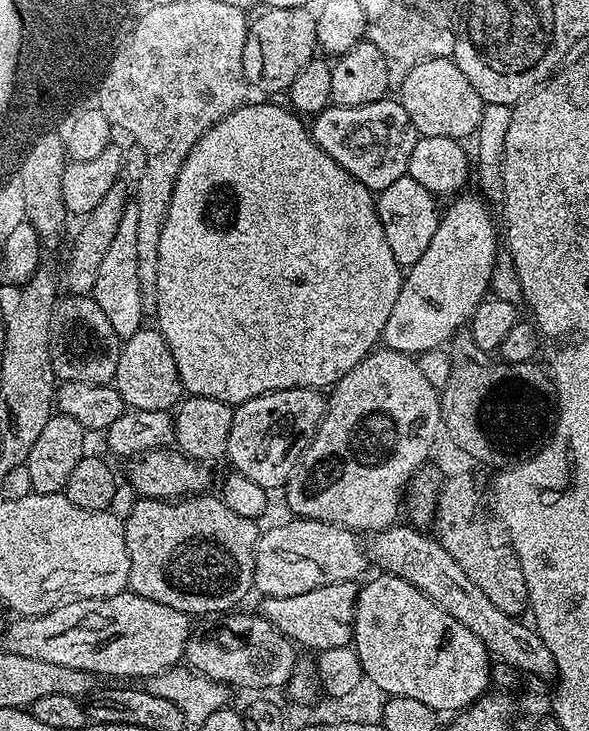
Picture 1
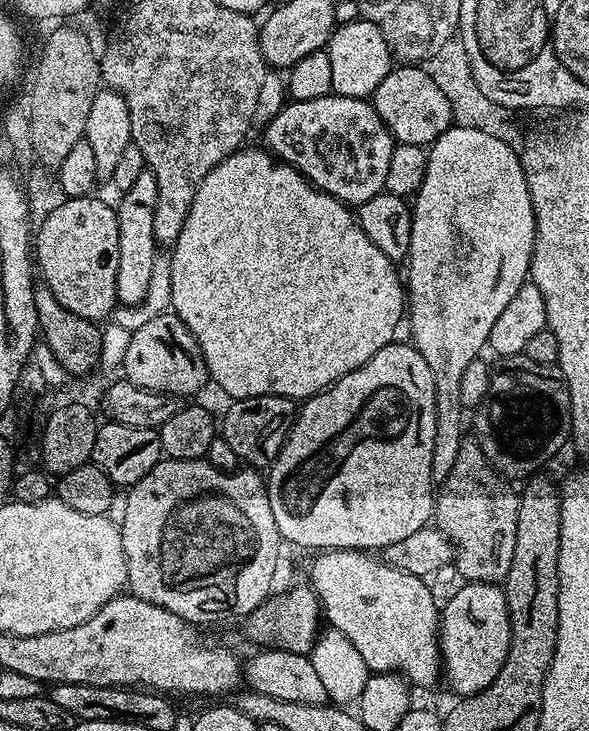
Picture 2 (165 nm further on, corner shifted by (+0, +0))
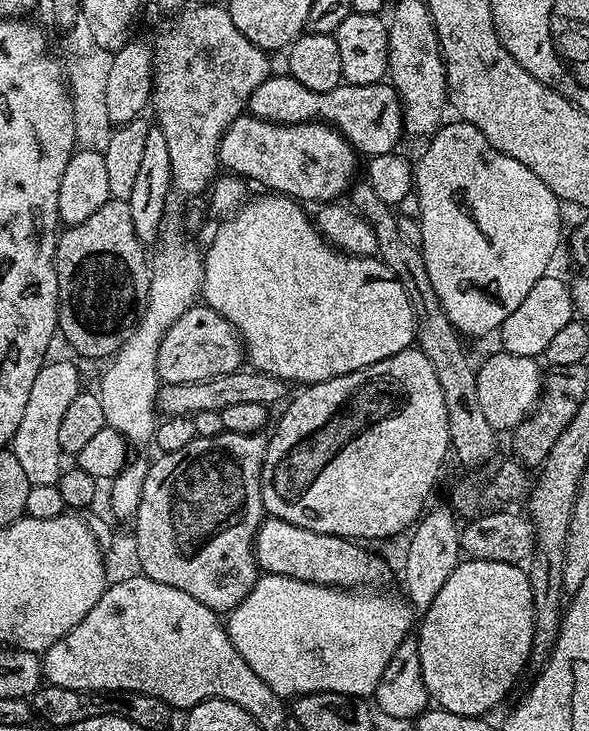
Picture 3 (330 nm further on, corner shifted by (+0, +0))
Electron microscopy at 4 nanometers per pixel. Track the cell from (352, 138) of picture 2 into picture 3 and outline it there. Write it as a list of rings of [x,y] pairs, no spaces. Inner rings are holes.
[[[245,114],[238,117],[229,126],[220,143],[221,169],[250,182],[257,180],[258,183],[268,187],[265,189],[276,194],[290,196],[297,202],[309,202],[308,200],[332,202],[343,197],[340,195],[343,192],[345,195],[346,189],[357,179],[356,159],[358,159],[358,153],[352,147],[352,143],[335,128],[324,122],[271,124],[268,120],[259,120],[254,115]]]

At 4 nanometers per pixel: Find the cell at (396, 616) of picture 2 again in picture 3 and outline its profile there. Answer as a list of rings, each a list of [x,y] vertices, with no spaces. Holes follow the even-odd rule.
[[[268,516],[260,523],[256,532],[256,566],[261,573],[274,576],[289,576],[295,580],[309,580],[311,584],[326,584],[345,590],[364,590],[369,586],[380,586],[388,580],[388,564],[380,556],[367,552],[367,547],[359,543],[345,540],[342,536],[318,534],[314,530],[306,530],[302,526],[294,526],[277,516]]]

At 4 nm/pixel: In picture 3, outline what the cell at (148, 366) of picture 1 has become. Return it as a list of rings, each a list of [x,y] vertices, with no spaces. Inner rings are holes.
[[[193,306],[190,310],[186,310],[186,314],[182,314],[182,318],[178,318],[178,322],[174,322],[174,326],[170,326],[170,330],[166,330],[166,334],[159,337],[154,349],[156,369],[161,381],[166,384],[198,382],[199,380],[209,380],[218,374],[238,372],[241,371],[246,360],[244,342],[240,338],[240,333],[236,331],[236,327],[226,318],[222,318],[222,314],[218,314],[207,306]]]

